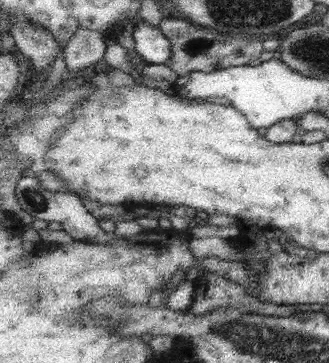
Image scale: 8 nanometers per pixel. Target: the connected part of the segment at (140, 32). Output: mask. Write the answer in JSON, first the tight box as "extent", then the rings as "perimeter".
{"extent":[134,22,172,67],"perimeter":[[[137,22],[134,30],[136,53],[147,63],[166,67],[172,59],[172,42],[163,31],[149,23]]]}

